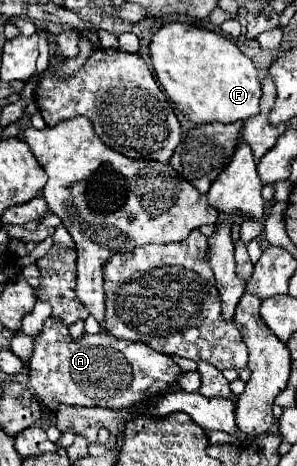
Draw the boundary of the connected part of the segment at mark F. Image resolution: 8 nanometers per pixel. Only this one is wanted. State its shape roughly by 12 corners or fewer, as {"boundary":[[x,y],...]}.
{"boundary":[[167,23],[151,63],[193,123],[259,113],[261,83],[227,37]]}

